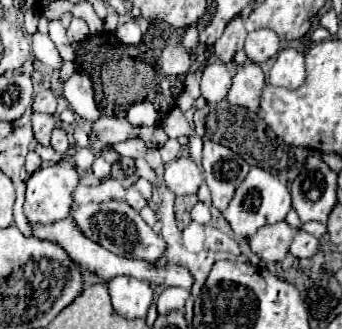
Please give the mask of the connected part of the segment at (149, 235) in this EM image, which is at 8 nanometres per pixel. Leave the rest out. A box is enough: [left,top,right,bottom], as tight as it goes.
[71,202,167,264]

